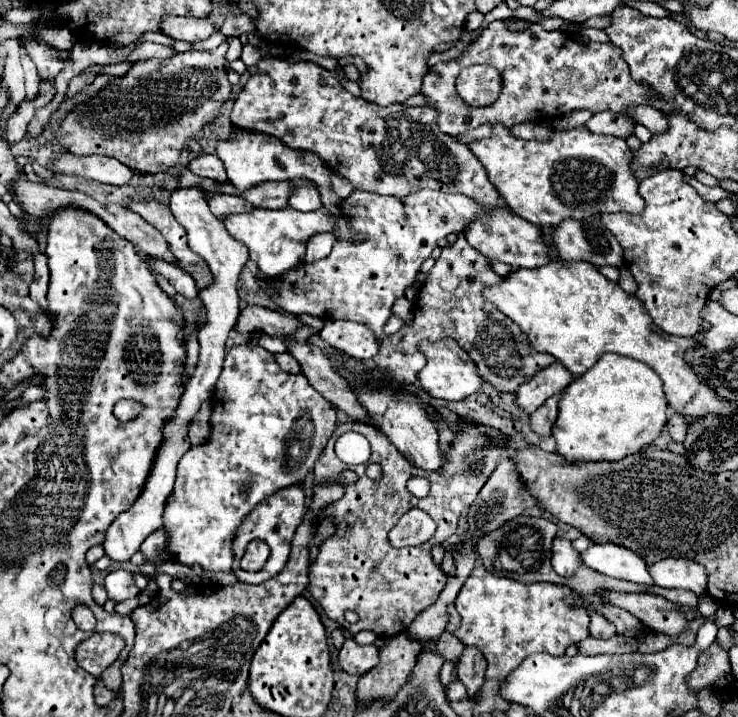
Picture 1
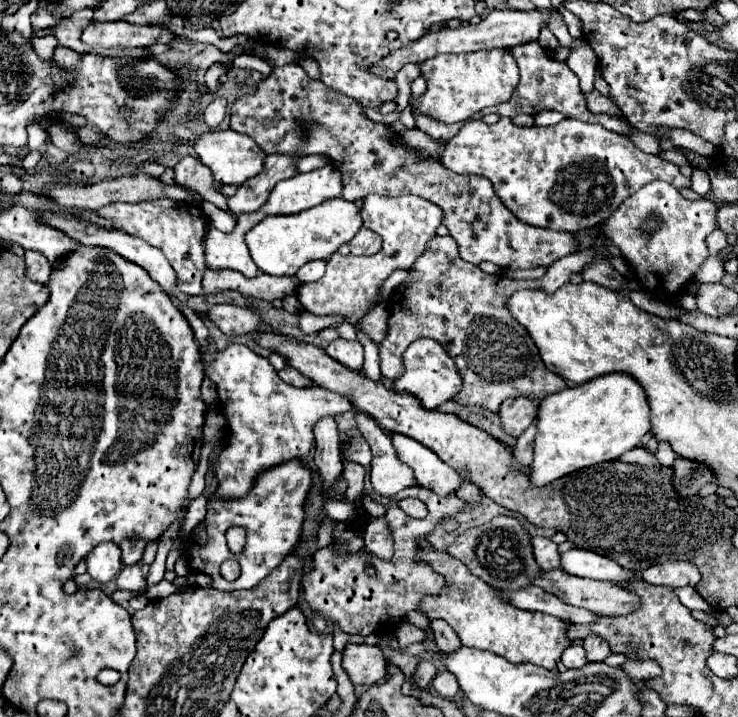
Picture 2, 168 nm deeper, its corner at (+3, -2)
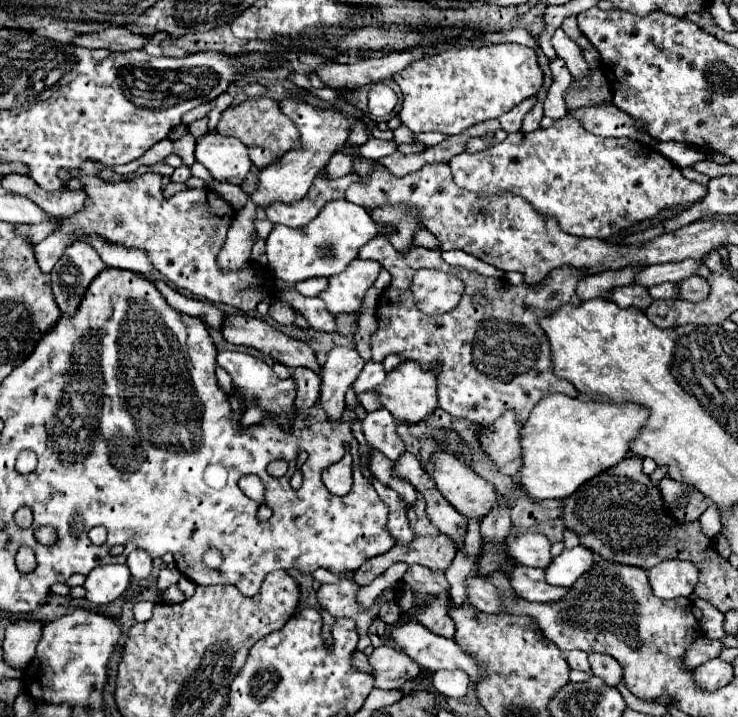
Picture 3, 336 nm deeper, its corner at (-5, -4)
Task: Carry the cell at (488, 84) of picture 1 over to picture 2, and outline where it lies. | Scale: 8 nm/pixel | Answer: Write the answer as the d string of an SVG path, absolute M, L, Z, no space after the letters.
M488 49L462 55L436 55L420 63L420 73L424 75L428 87L424 95L410 101L412 113L428 115L446 125L468 121L472 115L480 113L486 107L506 103L520 81L518 65L510 49Z

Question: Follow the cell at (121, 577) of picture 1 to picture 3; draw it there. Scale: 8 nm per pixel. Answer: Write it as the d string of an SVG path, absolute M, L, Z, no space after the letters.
M136 549L136 551L132 551L128 555L128 563L126 565L128 565L130 573L136 579L146 579L150 575L150 571L152 571L152 559L150 559L150 555L146 551L140 551L140 549Z

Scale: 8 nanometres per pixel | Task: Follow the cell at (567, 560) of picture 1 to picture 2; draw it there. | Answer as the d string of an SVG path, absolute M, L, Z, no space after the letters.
M532 537L532 549L534 549L534 557L536 563L540 565L540 569L556 569L560 567L560 553L558 553L558 545L546 537Z

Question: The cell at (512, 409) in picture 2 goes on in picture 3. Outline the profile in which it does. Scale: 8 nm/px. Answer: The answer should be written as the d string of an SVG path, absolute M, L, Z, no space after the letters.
M506 411L494 425L482 427L480 443L496 467L520 459L520 429L514 411Z

